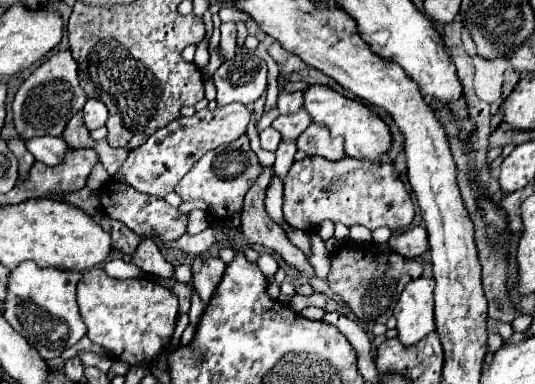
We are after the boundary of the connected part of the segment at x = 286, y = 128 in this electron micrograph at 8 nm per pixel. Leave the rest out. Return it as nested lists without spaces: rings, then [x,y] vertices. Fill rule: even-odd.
[[[301,109],[299,113],[295,115],[283,115],[283,117],[277,117],[273,121],[273,127],[281,133],[283,141],[295,141],[303,131],[305,127],[311,125],[311,119],[307,115],[305,109]]]

